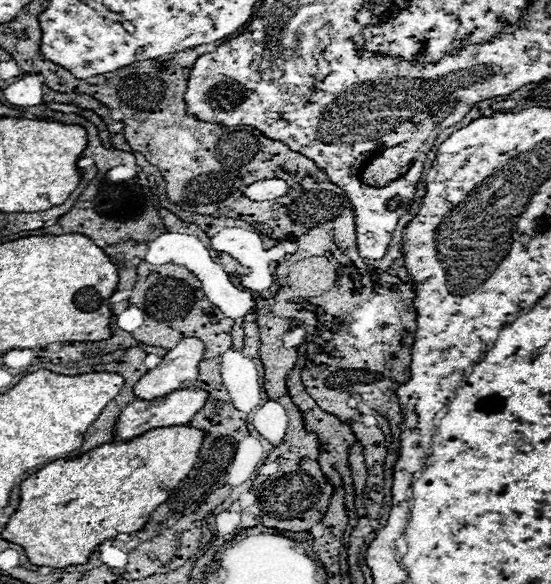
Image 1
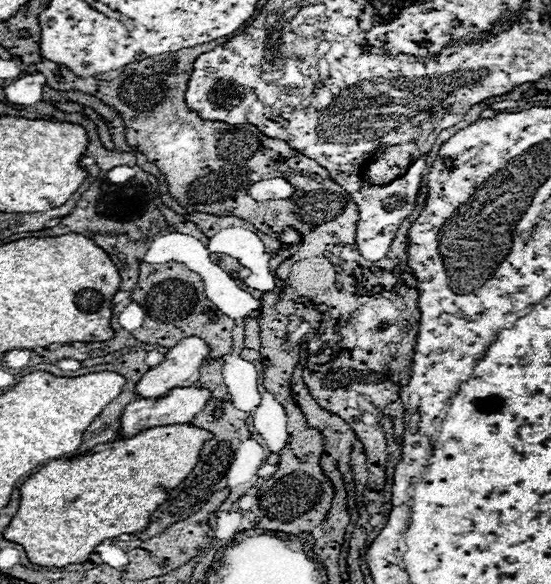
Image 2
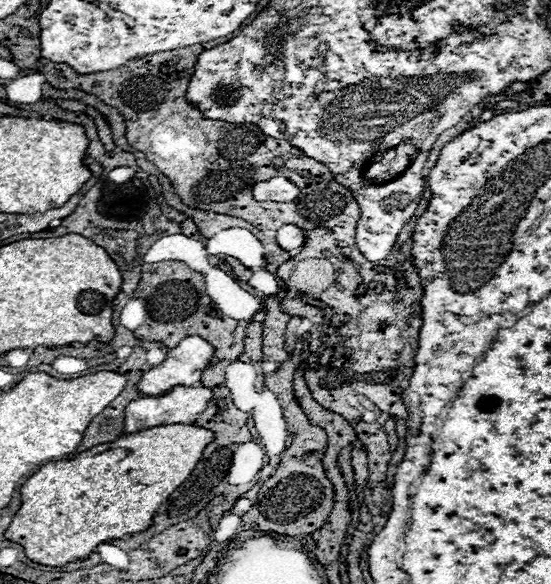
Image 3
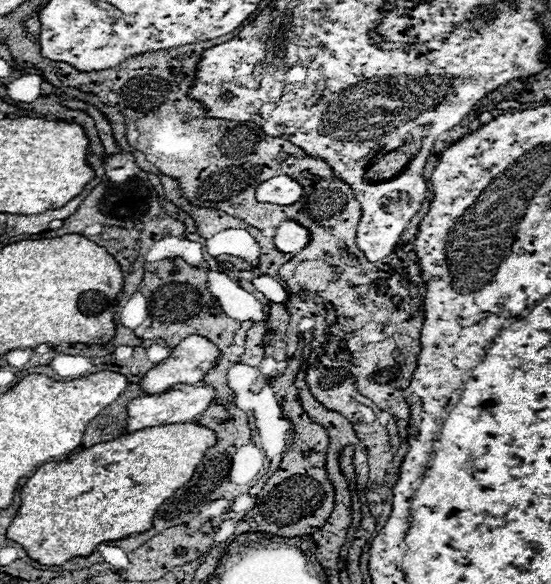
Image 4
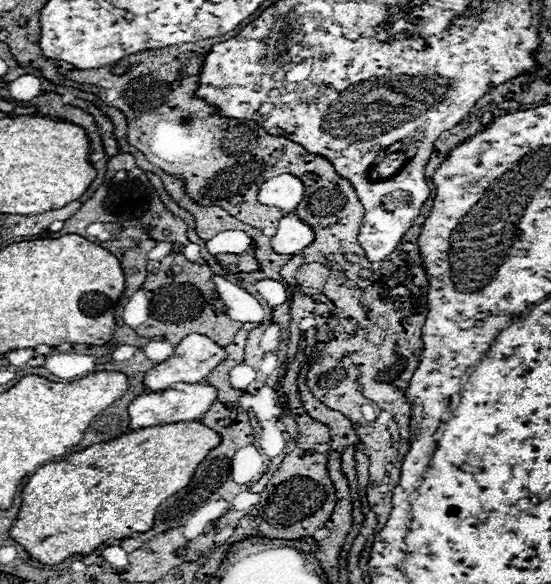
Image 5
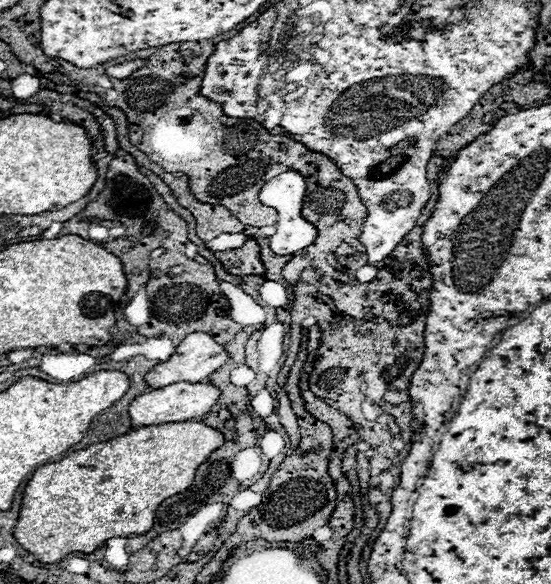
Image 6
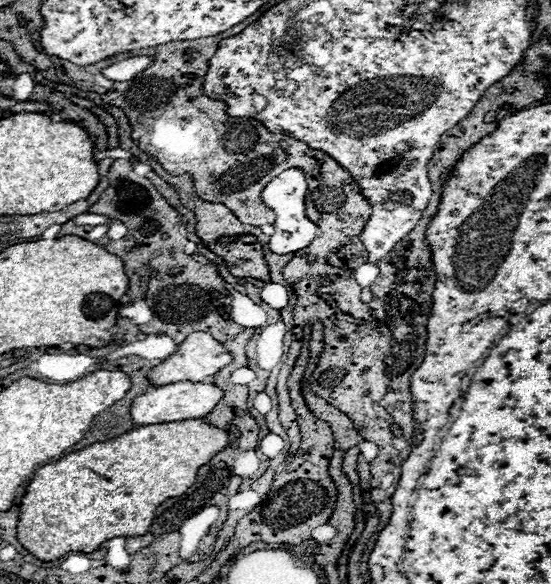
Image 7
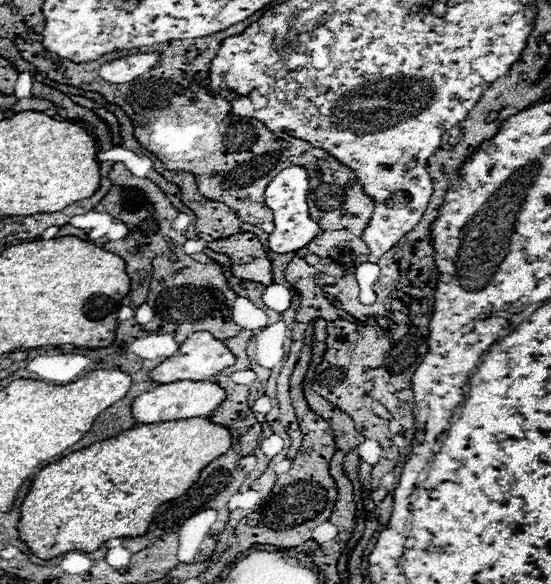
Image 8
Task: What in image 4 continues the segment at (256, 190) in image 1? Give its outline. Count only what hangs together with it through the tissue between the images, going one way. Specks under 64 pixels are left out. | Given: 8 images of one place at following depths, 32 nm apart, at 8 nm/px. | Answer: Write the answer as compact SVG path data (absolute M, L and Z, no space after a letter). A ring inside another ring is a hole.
M286 174L262 182L256 190L256 200L258 202L290 206L290 204L298 202L300 198L302 198L302 186Z

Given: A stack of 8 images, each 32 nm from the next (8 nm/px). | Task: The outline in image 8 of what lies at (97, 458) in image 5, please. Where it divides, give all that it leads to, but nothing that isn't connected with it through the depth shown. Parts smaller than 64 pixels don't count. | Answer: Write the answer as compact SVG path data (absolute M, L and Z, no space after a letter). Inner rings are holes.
M200 416L156 424L138 424L132 430L124 430L110 440L102 440L84 450L72 452L58 462L44 466L34 476L30 492L20 508L20 540L30 548L32 554L50 560L74 550L94 552L110 538L144 536L154 518L154 510L164 502L188 492L188 488L198 482L204 466L208 466L230 448L230 430Z

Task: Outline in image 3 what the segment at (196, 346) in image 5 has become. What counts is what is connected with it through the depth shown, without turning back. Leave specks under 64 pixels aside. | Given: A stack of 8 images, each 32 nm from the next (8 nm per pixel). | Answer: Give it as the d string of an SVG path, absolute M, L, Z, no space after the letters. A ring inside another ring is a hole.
M186 336L176 348L168 352L168 358L150 368L138 382L144 396L160 396L170 388L184 384L198 384L202 372L212 364L216 348L200 336Z

